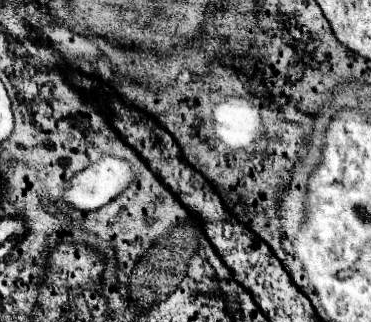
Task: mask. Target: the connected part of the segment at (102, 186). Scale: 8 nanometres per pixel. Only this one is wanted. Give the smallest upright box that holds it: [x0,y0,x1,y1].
[62,155,136,211]

